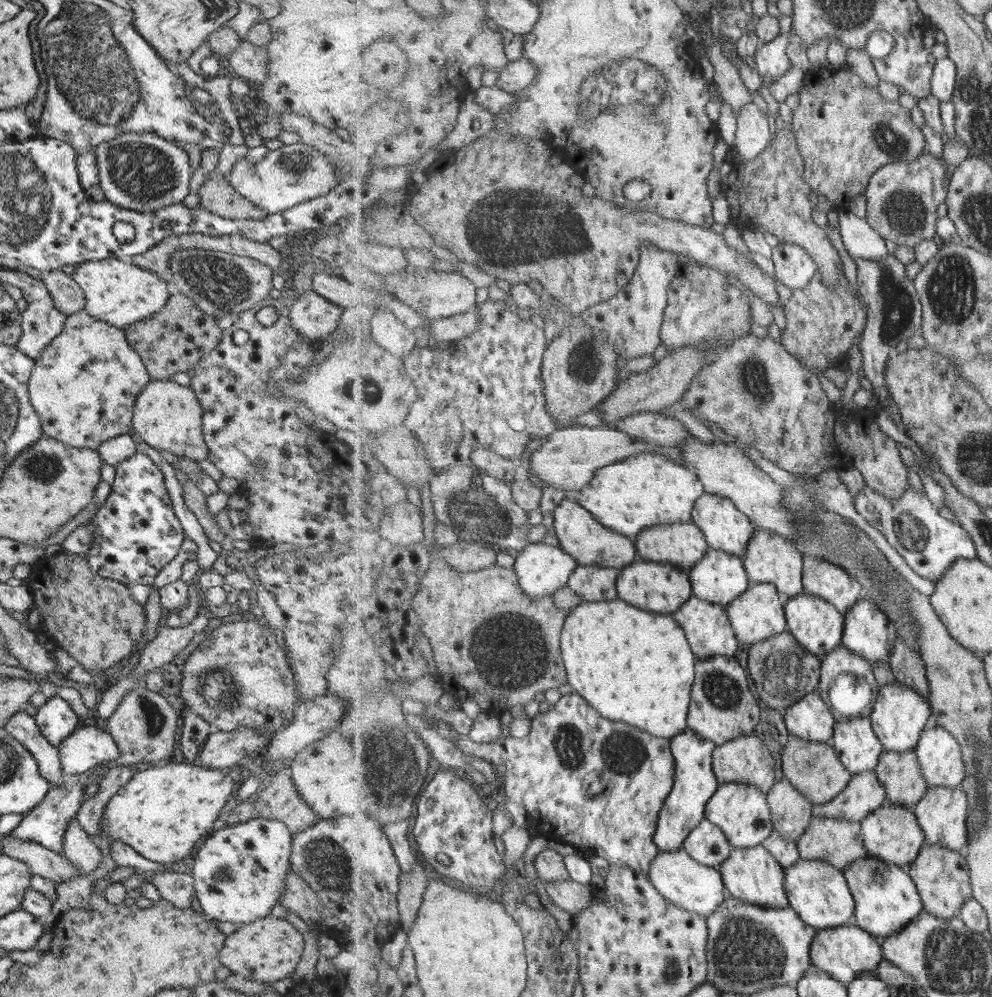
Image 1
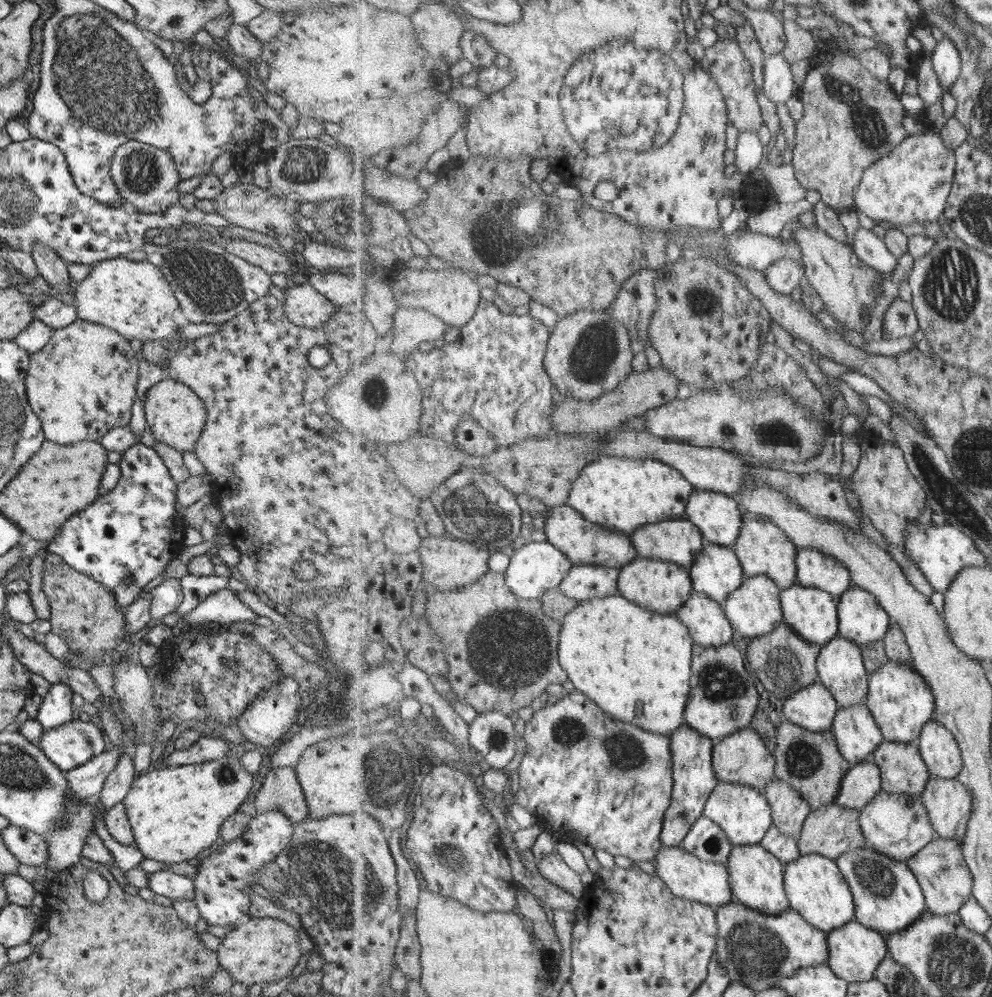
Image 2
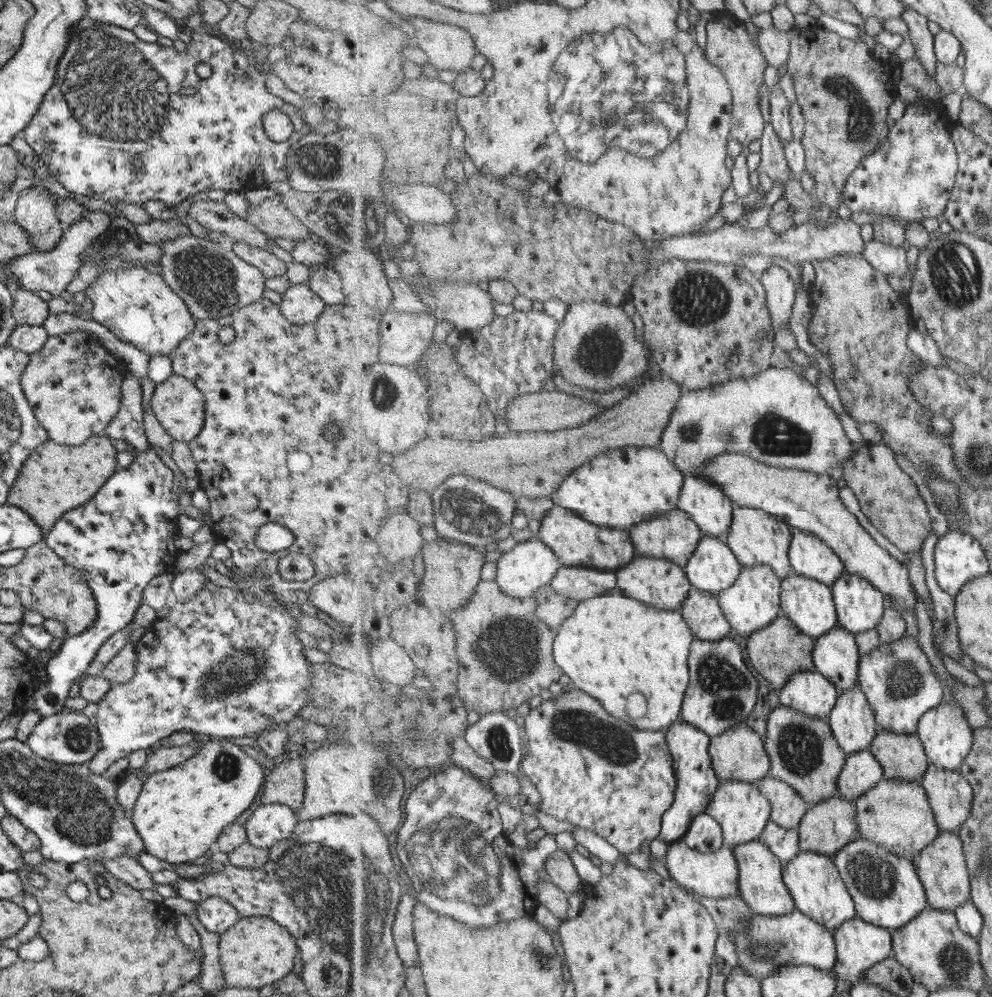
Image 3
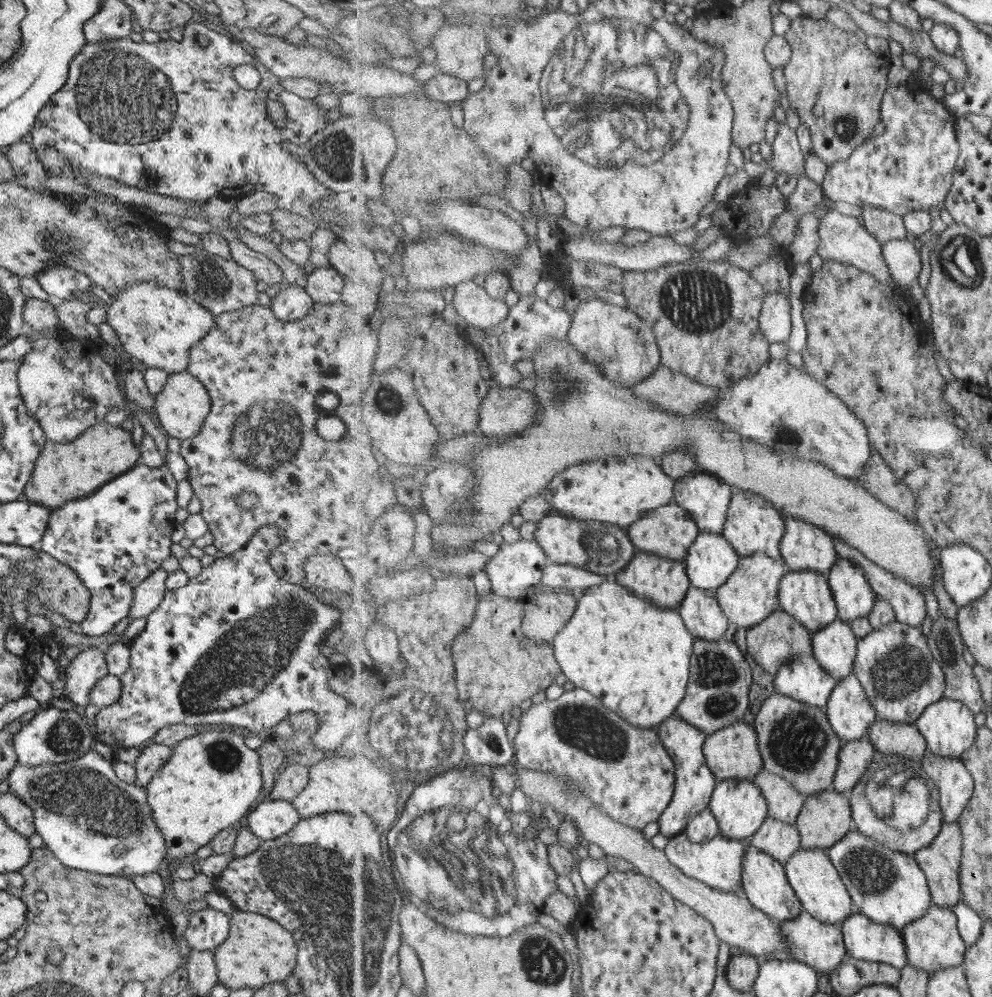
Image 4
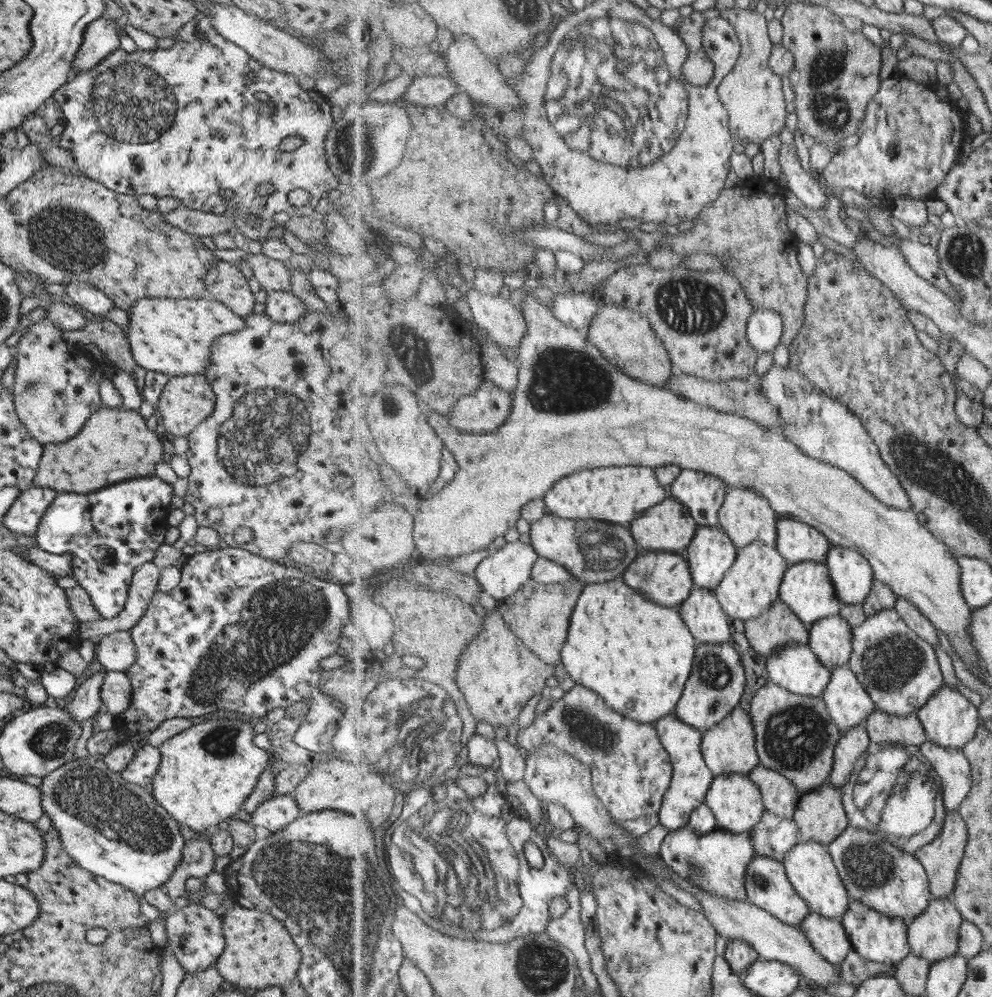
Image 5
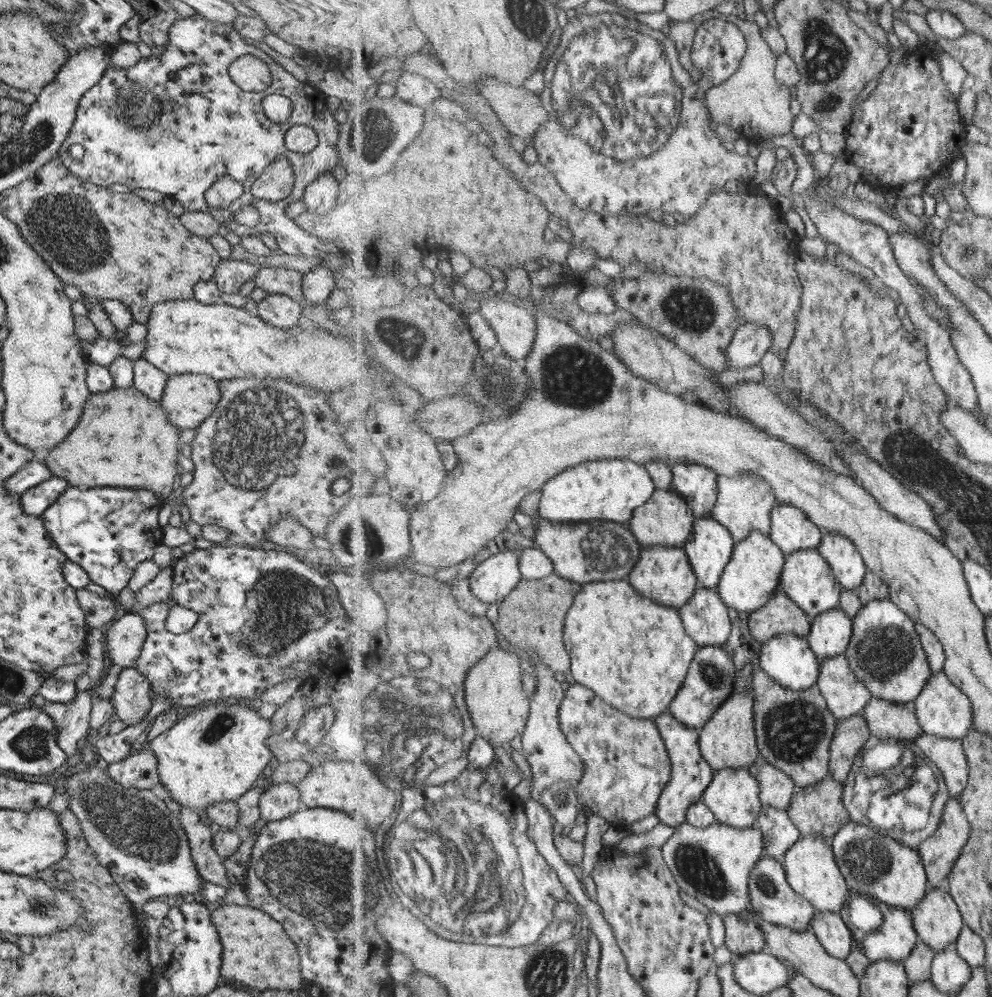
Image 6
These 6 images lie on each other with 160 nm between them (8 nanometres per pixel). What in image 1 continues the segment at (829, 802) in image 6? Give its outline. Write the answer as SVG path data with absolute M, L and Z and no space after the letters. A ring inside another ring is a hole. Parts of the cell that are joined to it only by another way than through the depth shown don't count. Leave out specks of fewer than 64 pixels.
M813 816L805 834L798 840L800 856L807 860L828 861L835 868L844 871L852 862L868 856L861 832L862 824L859 822L852 822L843 817L828 819Z

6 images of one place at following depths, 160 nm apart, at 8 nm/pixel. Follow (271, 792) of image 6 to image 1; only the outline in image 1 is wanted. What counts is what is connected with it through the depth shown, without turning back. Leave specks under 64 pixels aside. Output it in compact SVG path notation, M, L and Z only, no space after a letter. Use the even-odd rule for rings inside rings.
M255 816L255 818L251 820L243 821L236 825L225 824L223 828L211 831L203 840L201 840L201 843L197 848L195 848L195 851L193 852L193 866L191 866L189 870L194 893L203 910L203 914L209 919L214 919L216 922L229 922L238 924L238 926L257 921L258 919L266 917L266 915L269 916L269 910L271 910L275 904L279 903L280 896L282 896L282 892L284 891L287 873L290 871L289 857L292 837L293 834L287 830L287 827L282 824L282 822L261 818L259 816Z

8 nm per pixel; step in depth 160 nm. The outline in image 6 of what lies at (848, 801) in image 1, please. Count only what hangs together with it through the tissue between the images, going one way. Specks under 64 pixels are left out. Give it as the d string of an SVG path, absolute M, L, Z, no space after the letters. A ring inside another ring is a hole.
M863 713L839 720L830 752L830 777L843 782L852 772L859 751L867 744L871 728Z

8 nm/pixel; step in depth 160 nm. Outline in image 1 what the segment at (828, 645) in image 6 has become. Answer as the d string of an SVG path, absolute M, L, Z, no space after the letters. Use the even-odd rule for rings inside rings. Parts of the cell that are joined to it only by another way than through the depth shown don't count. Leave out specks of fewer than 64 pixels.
M839 646L836 651L832 651L822 657L821 666L821 678L820 687L818 688L823 702L829 706L833 718L836 722L842 721L845 718L844 715L840 714L835 710L829 703L829 688L832 685L833 680L839 676L839 674L849 673L857 676L860 680L869 682L873 686L873 692L875 692L875 699L879 695L880 684L874 674L873 667L869 661L864 657L857 655L856 653L850 652L847 647Z

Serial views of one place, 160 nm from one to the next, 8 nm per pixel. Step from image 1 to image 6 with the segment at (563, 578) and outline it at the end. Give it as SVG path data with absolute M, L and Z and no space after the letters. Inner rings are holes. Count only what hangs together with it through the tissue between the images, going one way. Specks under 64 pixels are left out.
M494 552L470 576L474 595L486 603L499 604L509 596L522 579L519 552Z

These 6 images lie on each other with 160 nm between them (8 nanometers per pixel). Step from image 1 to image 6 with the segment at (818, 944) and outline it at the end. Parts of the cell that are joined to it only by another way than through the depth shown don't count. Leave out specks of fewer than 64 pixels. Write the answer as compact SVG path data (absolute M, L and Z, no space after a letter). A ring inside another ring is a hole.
M850 893L849 899L841 911L841 918L843 918L843 921L847 922L848 927L852 929L856 947L861 949L872 961L896 960L897 962L904 962L920 941L920 937L914 925L912 912L889 906L889 904L879 902L879 900L871 897L869 900L874 906L877 906L883 916L881 925L873 930L873 918L869 916L869 920L867 920L867 914L863 914L863 912L859 912L859 914L861 914L859 920L857 920L859 924L851 923L851 906L849 906L849 904L851 904L850 899L853 897ZM863 916L865 916L865 922L863 922Z

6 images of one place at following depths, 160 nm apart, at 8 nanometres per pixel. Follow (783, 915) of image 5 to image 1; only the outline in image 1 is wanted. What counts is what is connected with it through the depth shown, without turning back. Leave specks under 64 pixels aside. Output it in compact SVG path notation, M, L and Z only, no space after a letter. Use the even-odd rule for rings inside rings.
M764 845L749 848L735 847L730 857L720 866L728 895L765 909L790 907L788 892L785 888L786 872L784 865L769 852Z

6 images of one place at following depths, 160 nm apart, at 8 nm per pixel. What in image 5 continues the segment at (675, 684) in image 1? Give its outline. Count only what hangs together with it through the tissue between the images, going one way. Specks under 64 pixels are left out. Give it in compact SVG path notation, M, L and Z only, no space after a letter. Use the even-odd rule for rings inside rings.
M613 580L609 584L589 583L580 594L577 610L572 614L567 642L561 650L561 674L567 684L583 684L605 696L607 705L623 716L641 723L655 724L660 718L674 713L684 696L698 646L699 642L685 625L679 608L651 602L623 580Z

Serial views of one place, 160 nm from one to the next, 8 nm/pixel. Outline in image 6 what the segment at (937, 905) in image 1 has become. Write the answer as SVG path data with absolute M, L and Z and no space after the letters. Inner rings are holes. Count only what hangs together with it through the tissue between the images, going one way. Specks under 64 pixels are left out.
M951 797L946 804L944 815L942 816L942 821L937 832L917 848L928 873L928 886L930 889L946 885L953 867L957 859L960 858L971 834L972 824L968 819L968 813L964 811L964 805L960 802L960 799Z

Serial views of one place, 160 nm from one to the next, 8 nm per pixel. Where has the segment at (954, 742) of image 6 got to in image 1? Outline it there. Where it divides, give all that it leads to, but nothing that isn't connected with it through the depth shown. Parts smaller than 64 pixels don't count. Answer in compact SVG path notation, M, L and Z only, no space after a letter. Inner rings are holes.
M929 786L927 794L915 808L921 828L927 836L926 844L941 844L953 850L963 851L970 839L968 819L970 818L970 802L968 793L961 787Z

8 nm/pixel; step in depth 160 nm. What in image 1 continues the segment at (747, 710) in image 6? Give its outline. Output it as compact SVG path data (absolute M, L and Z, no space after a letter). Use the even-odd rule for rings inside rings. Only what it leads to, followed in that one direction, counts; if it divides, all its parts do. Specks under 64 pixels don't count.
M757 735L740 736L735 740L718 745L714 751L713 770L721 783L748 783L759 787L767 794L775 786L777 780L777 762L769 752L767 744Z

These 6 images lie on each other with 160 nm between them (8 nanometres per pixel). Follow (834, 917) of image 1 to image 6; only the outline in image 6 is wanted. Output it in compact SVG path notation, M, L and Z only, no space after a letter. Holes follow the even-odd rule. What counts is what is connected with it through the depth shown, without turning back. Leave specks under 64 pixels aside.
M822 834L801 837L788 851L783 861L789 884L804 896L818 912L840 913L848 901L851 888L837 864L831 840Z

